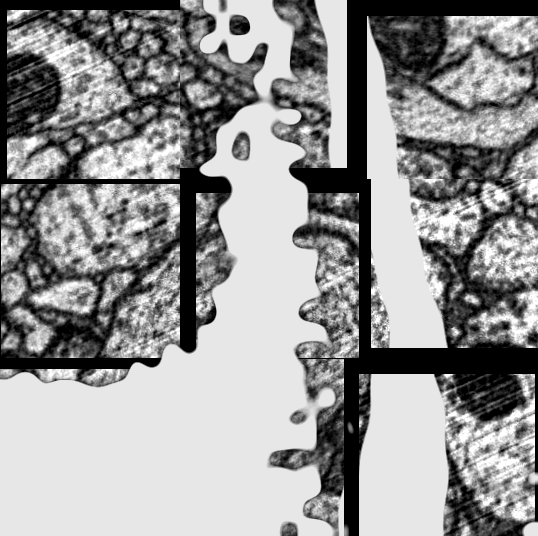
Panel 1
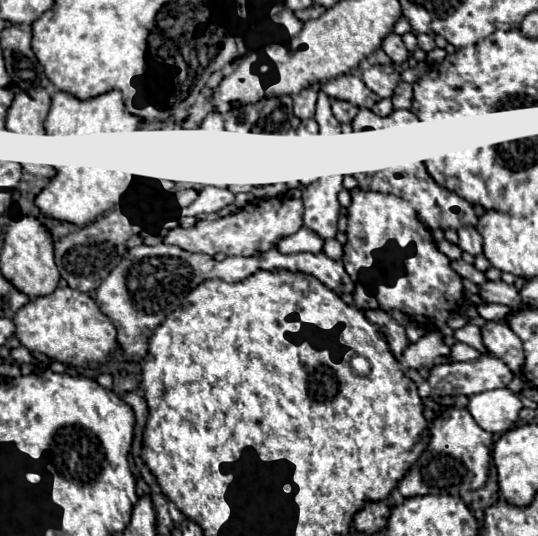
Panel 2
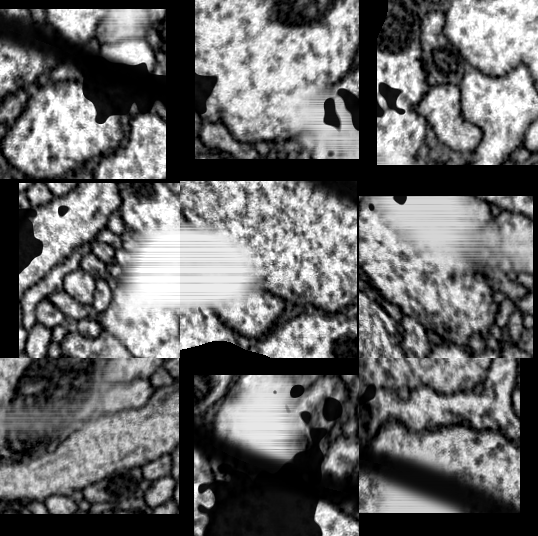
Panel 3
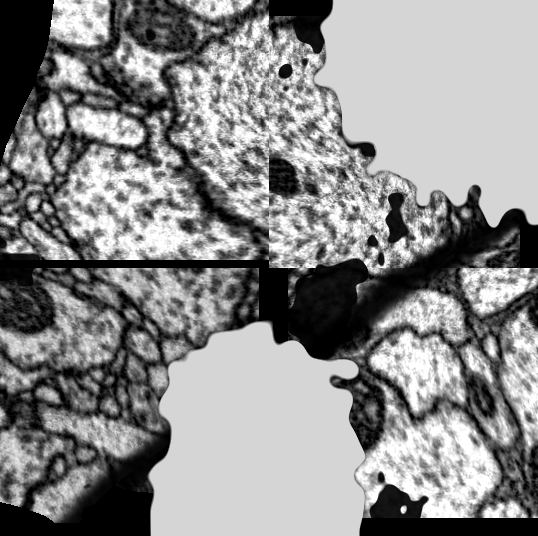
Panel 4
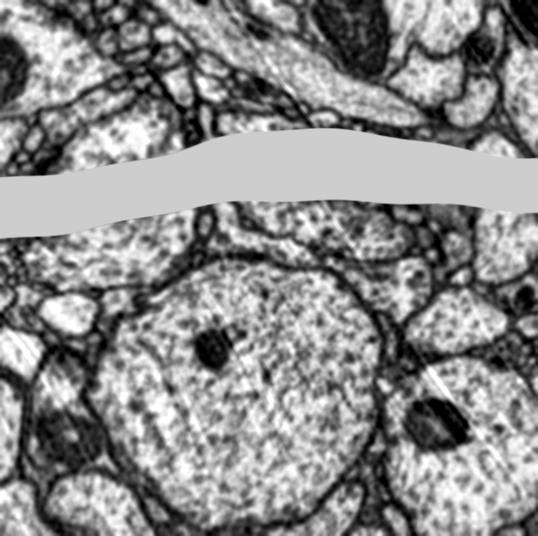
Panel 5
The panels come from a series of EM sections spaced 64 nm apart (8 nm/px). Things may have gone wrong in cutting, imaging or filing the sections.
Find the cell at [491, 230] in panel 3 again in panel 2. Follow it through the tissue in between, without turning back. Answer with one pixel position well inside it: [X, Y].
[471, 242]

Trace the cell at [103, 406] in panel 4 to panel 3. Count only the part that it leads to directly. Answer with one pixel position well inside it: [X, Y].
[105, 252]

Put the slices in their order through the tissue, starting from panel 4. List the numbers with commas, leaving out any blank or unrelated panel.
4, 1, 5, 3, 2

